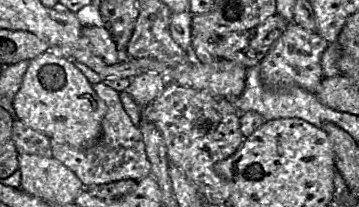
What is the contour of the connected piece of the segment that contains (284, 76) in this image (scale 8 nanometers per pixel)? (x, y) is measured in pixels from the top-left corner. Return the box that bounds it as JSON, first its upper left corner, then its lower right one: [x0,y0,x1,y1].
[259,23,329,93]

